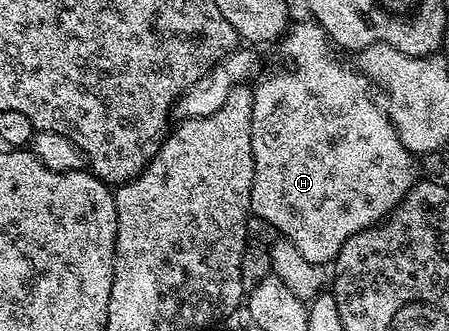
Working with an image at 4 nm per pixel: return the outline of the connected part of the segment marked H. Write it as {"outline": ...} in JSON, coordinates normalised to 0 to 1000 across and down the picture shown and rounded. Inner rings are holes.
{"outline":[[[702,66],[668,69],[644,79],[630,121],[633,166],[646,187],[659,190],[653,202],[641,202],[635,215],[615,215],[608,227],[590,224],[586,236],[568,254],[561,290],[566,293],[566,341],[561,344],[561,387],[557,390],[557,426],[561,429],[561,459],[566,462],[566,559],[557,571],[559,647],[586,656],[590,668],[601,668],[610,692],[619,692],[630,719],[641,722],[682,776],[682,789],[731,801],[746,785],[748,767],[762,752],[762,740],[788,704],[811,698],[817,686],[851,662],[864,659],[875,631],[904,595],[904,583],[922,556],[931,550],[927,529],[929,471],[895,438],[886,402],[878,390],[873,363],[866,360],[862,332],[853,320],[837,314],[837,299],[829,290],[833,278],[831,254],[817,227],[791,199],[773,202],[762,181],[748,178],[751,157],[735,127],[728,100],[715,82],[706,82]]]}

